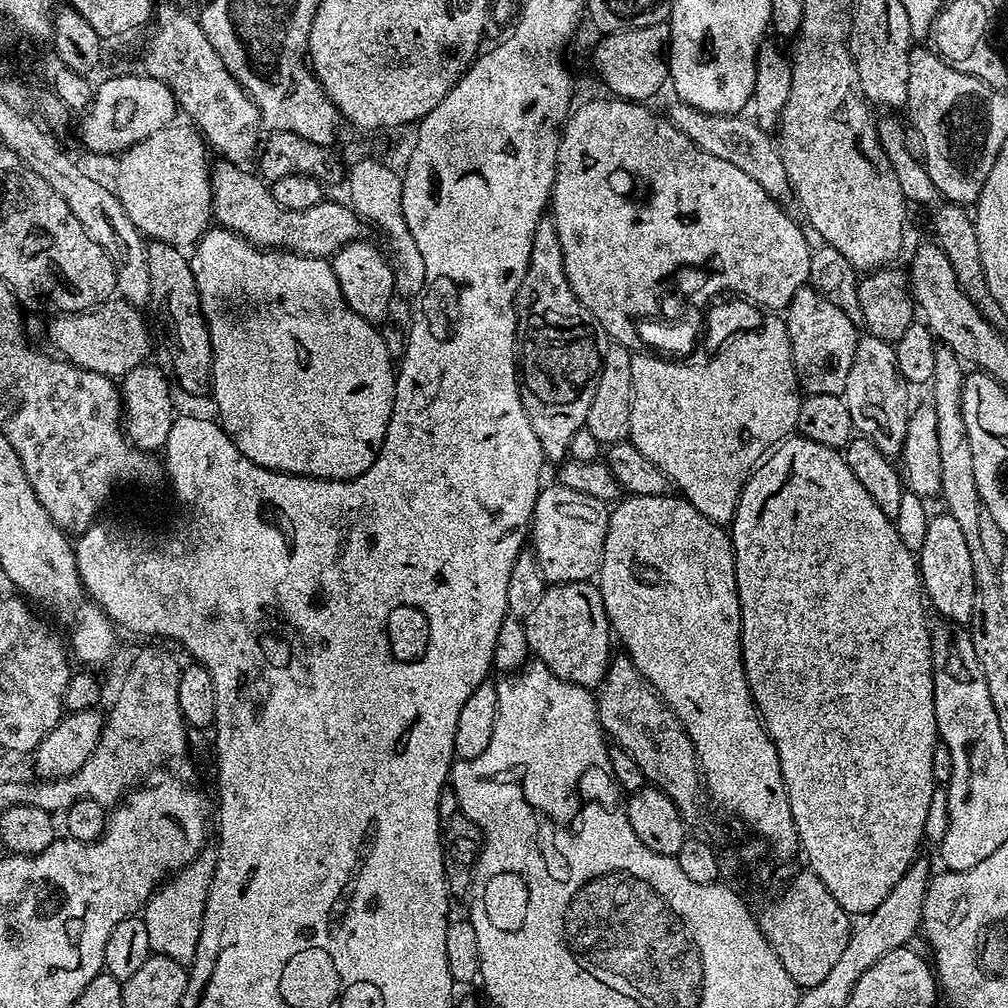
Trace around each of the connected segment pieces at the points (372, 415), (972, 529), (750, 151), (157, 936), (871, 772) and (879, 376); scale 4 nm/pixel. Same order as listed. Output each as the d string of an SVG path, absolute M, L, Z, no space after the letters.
M219 226L209 227L200 237L191 253L190 261L212 343L210 392L216 395L216 408L220 411L218 423L232 439L234 446L258 466L272 468L276 472L288 472L292 476L311 476L314 480L353 480L355 476L361 476L374 462L386 438L386 426L390 422L396 393L394 356L392 360L387 342L380 337L380 332L376 329L379 327L371 320L363 320L346 303L331 263L318 256L300 256L296 252L258 248L236 233Z
M939 345L935 350L934 374L930 381L931 403L937 416L938 450L940 452L941 488L940 496L946 504L946 514L962 529L966 546L971 554L980 552L978 514L982 510L977 483L974 480L973 454L970 451L969 436L966 434L964 415L961 412L961 386L964 385L966 370L964 363L952 350Z
M675 101L668 110L668 117L676 128L682 130L700 149L706 150L716 158L725 159L733 163L738 170L745 171L754 182L762 186L773 201L780 207L788 208L793 205L795 196L789 179L786 177L786 168L782 164L779 149L773 137L762 130L760 125L746 116L733 114L730 116L710 115L709 112L698 111L684 101Z
M205 846L179 872L169 875L148 898L142 909L146 934L150 937L152 952L174 962L191 965L198 938L202 930L202 914L206 910L206 898L210 894L210 882L216 869L216 849Z
M799 434L793 435L791 438L777 444L767 459L757 467L751 478L746 482L736 507L736 517L732 519L730 525L730 535L732 537L732 552L736 556L736 593L740 603L740 657L744 659L744 673L746 674L748 689L752 691L752 701L756 704L756 710L759 712L761 720L764 721L765 728L768 729L768 736L774 742L776 753L780 759L784 786L788 790L792 821L796 823L799 847L802 852L804 848L805 854L808 855L807 867L823 882L826 890L830 890L830 894L834 894L834 902L838 902L838 906L842 906L845 912L849 914L855 914L855 912L860 912L859 914L870 913L880 905L882 898L886 898L886 894L890 894L890 890L894 890L894 882L898 882L898 878L902 878L906 874L906 870L912 865L912 861L917 859L919 852L916 851L919 850L920 844L922 845L924 840L926 810L930 810L930 798L932 793L937 791L938 788L932 773L932 759L938 743L936 715L934 714L932 634L930 623L928 624L928 616L924 613L926 597L920 583L920 566L917 557L909 548L902 546L902 538L898 538L898 530L893 517L882 514L882 510L878 510L878 502L874 502L874 498L870 498L870 494L866 494L866 489L862 487L862 482L858 482L858 478L854 478L854 473L850 471L850 466L844 460L843 455L837 449L827 448L813 440L806 440Z
M861 335L856 341L854 362L850 366L850 374L846 374L846 386L842 395L846 410L850 410L853 429L890 458L899 457L903 443L906 442L910 413L908 391L909 385L896 365L895 347L877 336Z

